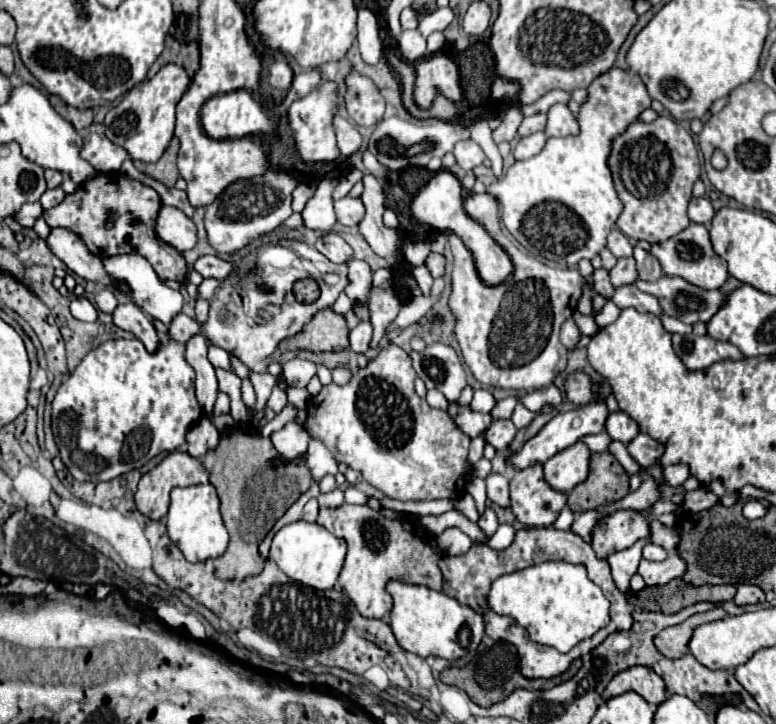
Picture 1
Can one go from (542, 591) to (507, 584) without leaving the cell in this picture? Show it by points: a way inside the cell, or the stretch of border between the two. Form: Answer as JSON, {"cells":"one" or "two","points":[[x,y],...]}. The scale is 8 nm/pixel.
{"cells":"one","points":[[522,595]]}

